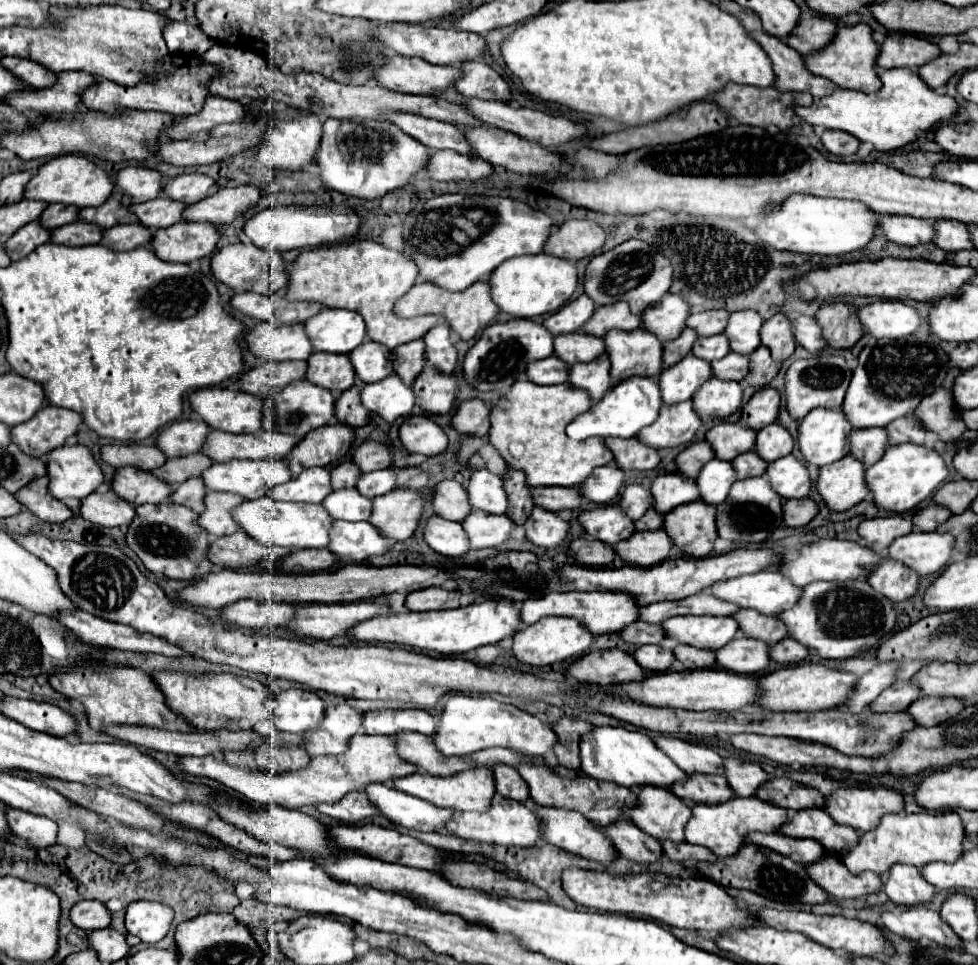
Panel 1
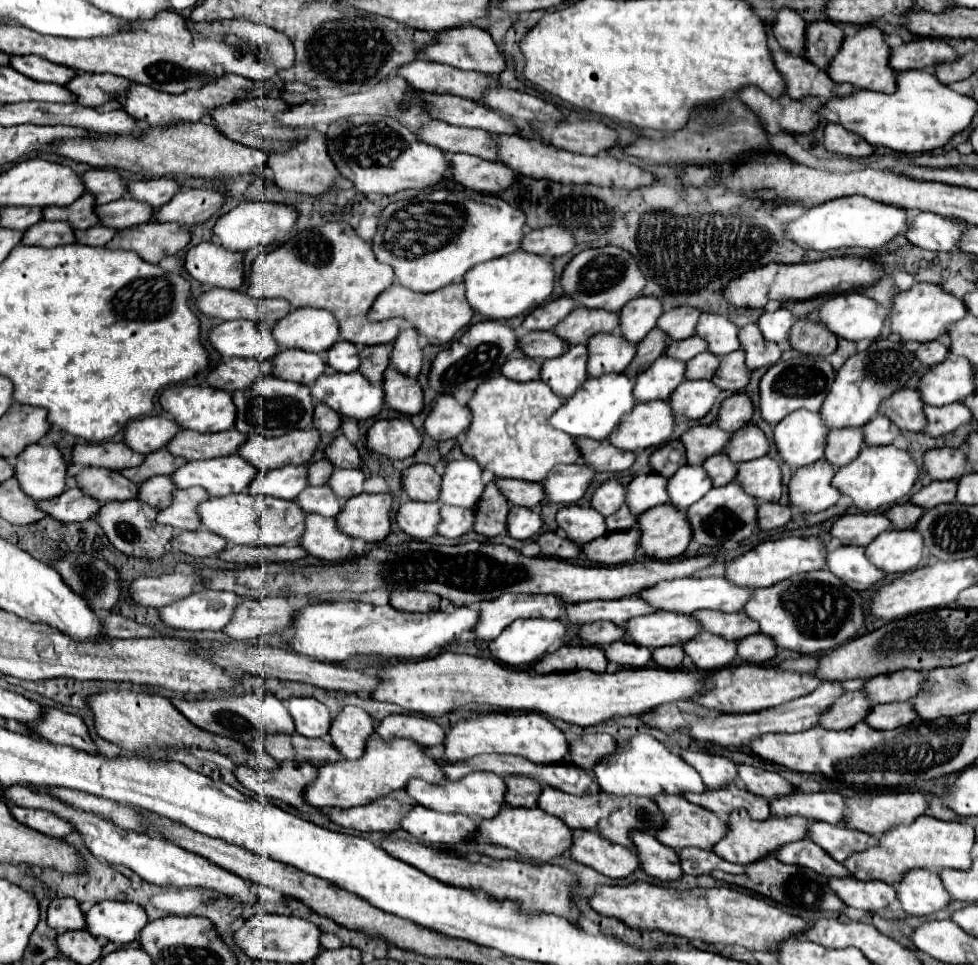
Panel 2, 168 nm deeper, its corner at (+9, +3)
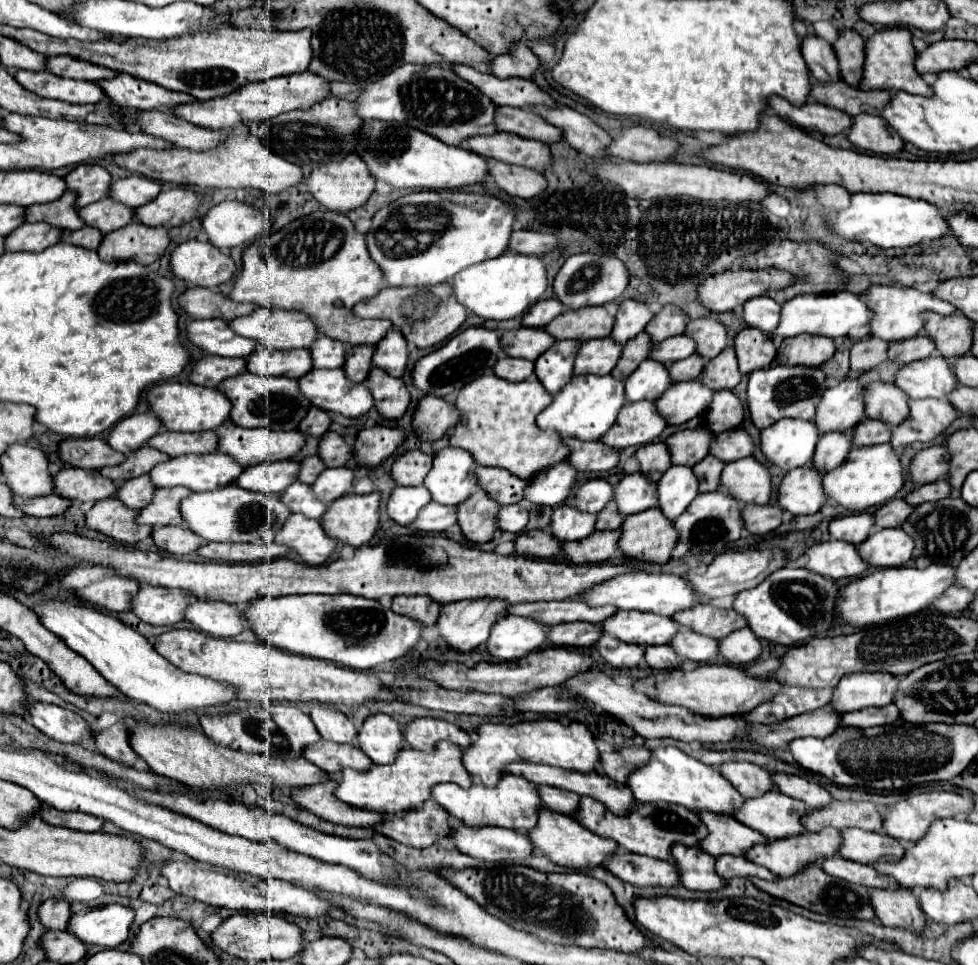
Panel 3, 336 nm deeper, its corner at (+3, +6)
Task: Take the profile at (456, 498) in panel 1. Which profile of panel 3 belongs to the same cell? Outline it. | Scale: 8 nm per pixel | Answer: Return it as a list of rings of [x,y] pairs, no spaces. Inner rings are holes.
[[[409,450],[395,460],[391,468],[391,476],[401,486],[423,486],[423,480],[427,478],[431,464],[433,464],[433,456],[421,450]]]

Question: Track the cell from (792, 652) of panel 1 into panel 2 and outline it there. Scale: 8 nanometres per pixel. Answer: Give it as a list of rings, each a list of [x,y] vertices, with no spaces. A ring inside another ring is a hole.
[[[753,633],[753,635],[747,635],[745,639],[737,641],[737,657],[745,663],[759,665],[759,663],[765,663],[775,657],[775,645],[769,637],[761,635],[761,633]]]

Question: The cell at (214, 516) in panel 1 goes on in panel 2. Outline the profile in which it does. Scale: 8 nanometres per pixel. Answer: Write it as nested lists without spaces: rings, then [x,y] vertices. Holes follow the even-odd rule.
[[[189,487],[189,489],[175,489],[171,495],[171,505],[161,509],[157,513],[157,523],[171,525],[175,531],[195,531],[201,529],[201,521],[197,519],[197,503],[201,499],[207,499],[205,491],[201,487]]]

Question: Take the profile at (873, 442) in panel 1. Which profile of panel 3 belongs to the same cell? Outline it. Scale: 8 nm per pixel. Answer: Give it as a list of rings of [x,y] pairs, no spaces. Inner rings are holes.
[[[853,430],[847,432],[827,432],[821,436],[815,456],[813,456],[813,466],[819,472],[829,472],[843,464],[847,458],[847,452],[853,448]]]

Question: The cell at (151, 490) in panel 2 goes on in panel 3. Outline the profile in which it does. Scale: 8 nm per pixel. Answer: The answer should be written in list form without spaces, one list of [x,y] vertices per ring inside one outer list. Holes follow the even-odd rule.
[[[143,474],[135,480],[129,480],[125,482],[119,492],[117,492],[117,498],[127,504],[129,508],[145,508],[145,504],[151,502],[151,496],[155,494],[155,486],[151,484],[151,478],[149,474]]]

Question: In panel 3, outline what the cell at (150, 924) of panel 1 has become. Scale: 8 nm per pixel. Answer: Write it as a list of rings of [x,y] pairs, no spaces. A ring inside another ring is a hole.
[[[107,904],[99,908],[85,908],[71,916],[67,932],[73,932],[87,944],[117,948],[131,934],[135,910],[123,904]]]

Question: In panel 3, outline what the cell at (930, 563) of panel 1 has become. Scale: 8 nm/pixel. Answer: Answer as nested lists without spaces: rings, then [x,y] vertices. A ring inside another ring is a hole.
[[[903,528],[877,530],[859,546],[859,552],[867,564],[883,568],[905,566],[913,558],[913,550],[915,542],[907,536],[907,532],[903,532]]]

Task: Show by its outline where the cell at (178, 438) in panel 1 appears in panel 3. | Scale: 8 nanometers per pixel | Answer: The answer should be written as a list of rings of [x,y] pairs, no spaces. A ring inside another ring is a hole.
[[[149,412],[147,414],[131,414],[115,424],[107,442],[115,450],[129,456],[139,446],[145,446],[155,434],[159,434],[161,428],[163,428],[161,420]]]

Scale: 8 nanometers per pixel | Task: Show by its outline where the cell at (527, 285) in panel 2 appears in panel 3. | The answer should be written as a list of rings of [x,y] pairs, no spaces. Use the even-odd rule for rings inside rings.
[[[505,252],[495,260],[485,260],[483,264],[465,268],[453,278],[451,286],[455,298],[477,316],[485,320],[509,320],[523,316],[535,302],[541,300],[547,290],[547,270],[537,256]]]

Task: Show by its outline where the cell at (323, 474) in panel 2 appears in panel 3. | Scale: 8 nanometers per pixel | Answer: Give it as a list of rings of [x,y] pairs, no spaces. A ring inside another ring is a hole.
[[[311,456],[311,458],[305,458],[301,462],[301,472],[299,472],[299,480],[305,482],[305,484],[313,484],[317,480],[317,476],[325,470],[325,464],[319,456]]]

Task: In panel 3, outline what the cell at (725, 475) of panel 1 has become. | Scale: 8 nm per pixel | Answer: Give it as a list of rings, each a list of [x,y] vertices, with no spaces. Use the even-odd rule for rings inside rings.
[[[671,466],[657,482],[659,508],[669,520],[679,518],[699,494],[699,480],[693,468]]]

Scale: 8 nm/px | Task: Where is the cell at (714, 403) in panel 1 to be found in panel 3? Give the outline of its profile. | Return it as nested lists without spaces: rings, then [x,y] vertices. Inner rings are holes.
[[[701,380],[675,382],[661,398],[655,402],[659,412],[663,412],[667,424],[683,424],[695,416],[707,412],[713,398],[713,390]]]

